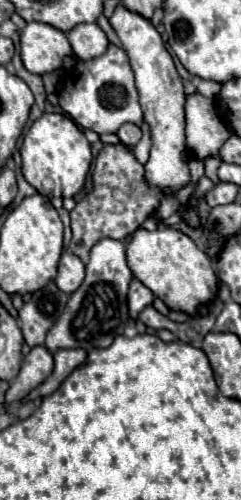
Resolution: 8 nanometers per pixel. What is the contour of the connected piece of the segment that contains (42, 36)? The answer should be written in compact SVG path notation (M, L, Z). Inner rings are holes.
M34 21L20 35L20 55L28 71L46 75L62 67L64 57L72 55L72 47L62 31Z

